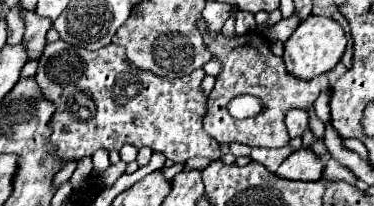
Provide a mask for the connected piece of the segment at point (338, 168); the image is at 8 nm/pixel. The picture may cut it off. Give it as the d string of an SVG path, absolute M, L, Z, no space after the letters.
M331 158L323 169L323 181L325 181L325 183L327 183L327 181L347 181L347 183L355 185L357 177L351 173L349 167L345 167L343 163L339 163L339 161Z

